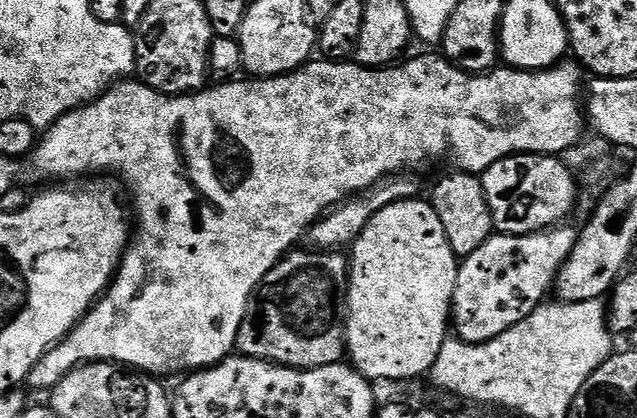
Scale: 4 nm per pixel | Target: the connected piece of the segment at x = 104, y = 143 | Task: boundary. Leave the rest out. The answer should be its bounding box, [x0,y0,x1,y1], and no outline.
[27,54,583,392]

